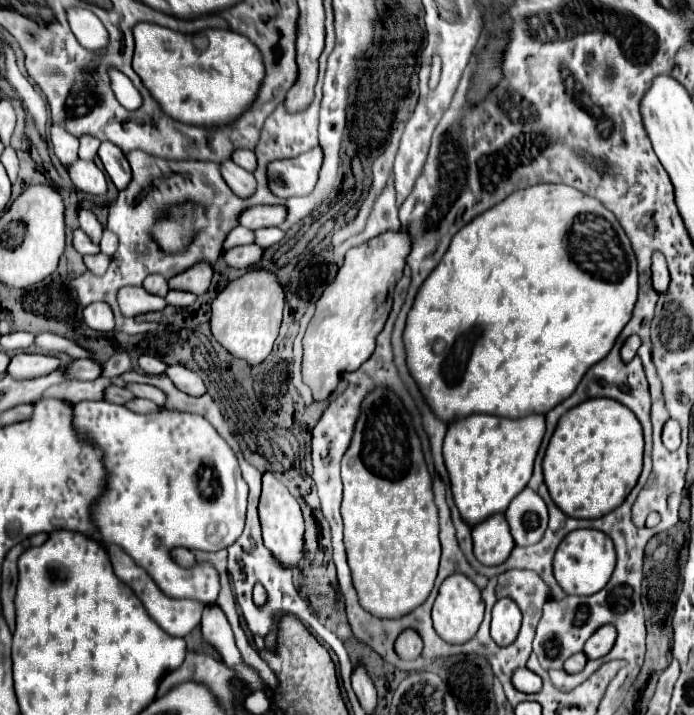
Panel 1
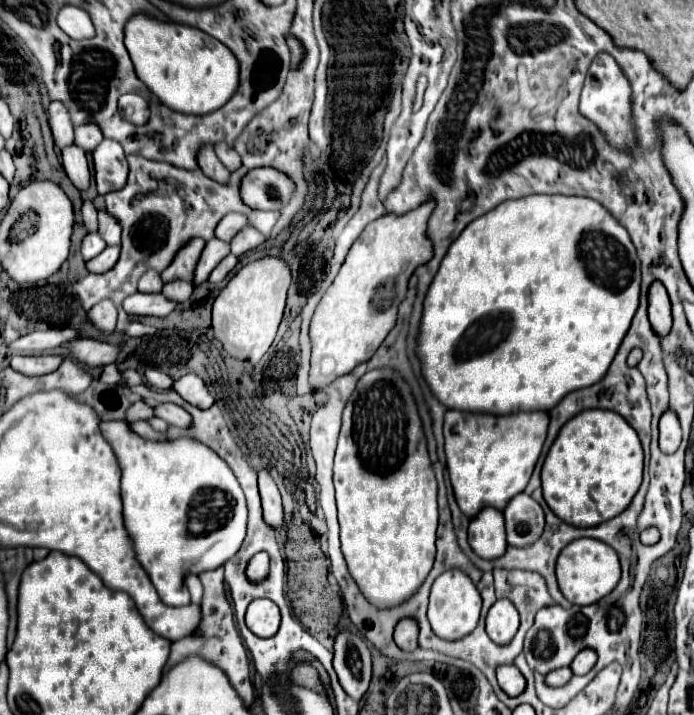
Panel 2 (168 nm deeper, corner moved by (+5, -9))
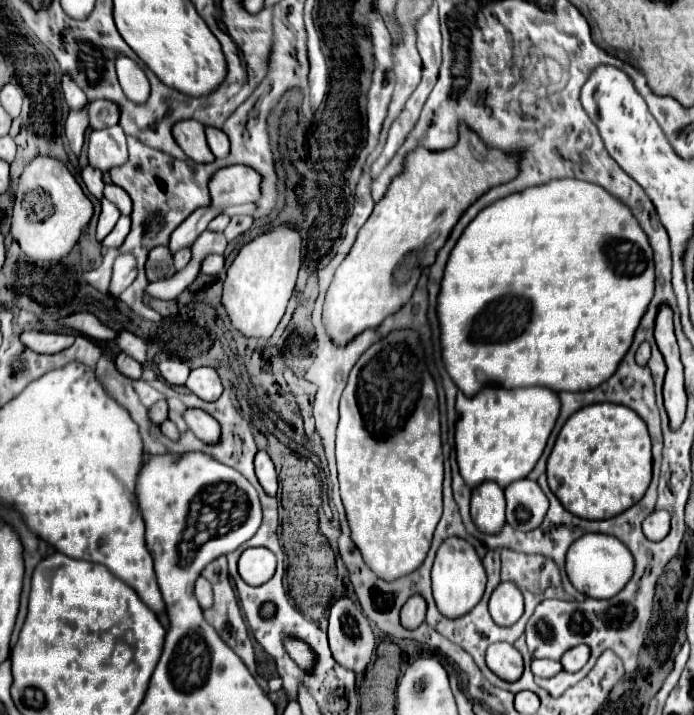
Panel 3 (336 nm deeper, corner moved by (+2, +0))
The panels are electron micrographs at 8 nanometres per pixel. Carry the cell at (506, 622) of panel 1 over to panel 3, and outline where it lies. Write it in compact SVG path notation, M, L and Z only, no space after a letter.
M502 581L490 597L492 619L498 625L508 627L514 625L522 617L522 613L524 613L524 599L518 585L512 581Z

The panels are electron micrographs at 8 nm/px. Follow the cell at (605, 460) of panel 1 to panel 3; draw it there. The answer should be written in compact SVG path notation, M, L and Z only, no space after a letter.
M596 403L576 411L548 457L548 485L560 503L584 519L612 519L640 501L652 479L646 423L628 407Z

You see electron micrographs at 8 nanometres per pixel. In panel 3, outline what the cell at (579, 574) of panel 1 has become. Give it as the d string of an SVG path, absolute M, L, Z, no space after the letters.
M586 533L568 549L566 573L572 581L572 585L580 593L594 597L594 599L610 599L610 597L618 595L624 589L624 585L632 579L634 557L632 557L630 549L612 535Z

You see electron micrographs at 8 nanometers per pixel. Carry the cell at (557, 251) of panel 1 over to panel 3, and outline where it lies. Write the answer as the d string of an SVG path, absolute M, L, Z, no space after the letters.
M556 179L552 183L528 187L520 193L512 193L500 201L494 201L486 209L482 209L474 221L464 229L458 239L454 251L450 253L442 289L438 297L438 319L440 319L440 343L442 343L442 359L446 369L458 389L464 395L474 395L482 387L496 383L506 389L514 387L548 387L552 391L588 391L606 381L618 369L618 361L626 355L632 345L634 333L638 329L640 319L644 317L648 303L654 297L654 257L652 247L648 243L646 233L638 225L630 207L620 199L610 195L606 189L586 183L580 179Z

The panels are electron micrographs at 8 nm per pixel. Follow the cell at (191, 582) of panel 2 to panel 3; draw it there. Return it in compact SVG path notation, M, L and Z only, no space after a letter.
M198 577L198 581L196 581L196 599L202 609L210 609L214 603L212 601L212 587L204 577Z

